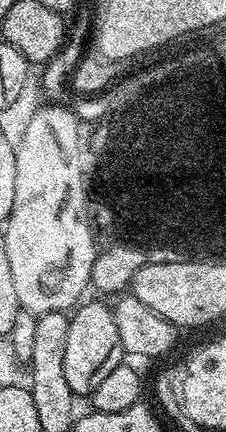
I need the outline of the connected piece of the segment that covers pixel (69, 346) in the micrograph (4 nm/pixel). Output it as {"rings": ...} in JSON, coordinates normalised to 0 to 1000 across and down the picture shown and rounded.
{"rings":[[[394,694],[354,701],[310,725],[314,780],[288,792],[288,875],[305,882],[305,903],[323,903],[350,921],[398,919],[403,907],[429,903],[429,891],[553,833],[535,764],[518,764],[518,736],[496,706]]]}

